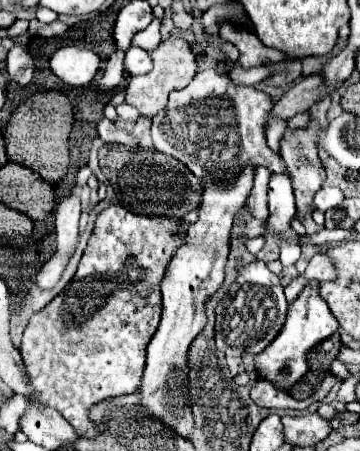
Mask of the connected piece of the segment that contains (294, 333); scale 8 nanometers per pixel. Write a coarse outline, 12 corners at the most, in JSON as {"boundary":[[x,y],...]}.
{"boundary":[[318,282],[290,304],[286,324],[254,360],[256,374],[290,392],[310,350],[338,330]]}

